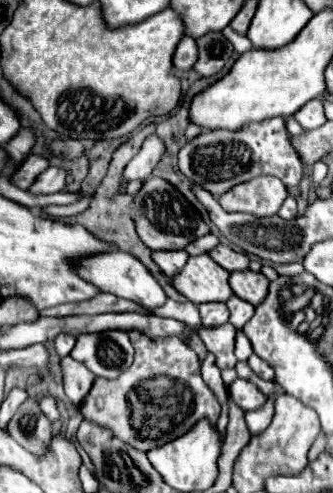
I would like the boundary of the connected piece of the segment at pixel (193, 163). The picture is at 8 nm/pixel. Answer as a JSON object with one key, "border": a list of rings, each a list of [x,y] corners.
{"border":[[[283,117],[265,119],[259,125],[243,127],[243,131],[203,131],[179,151],[179,169],[195,185],[219,197],[239,183],[259,175],[279,177],[285,187],[293,189],[303,179],[303,161],[291,143]]]}

